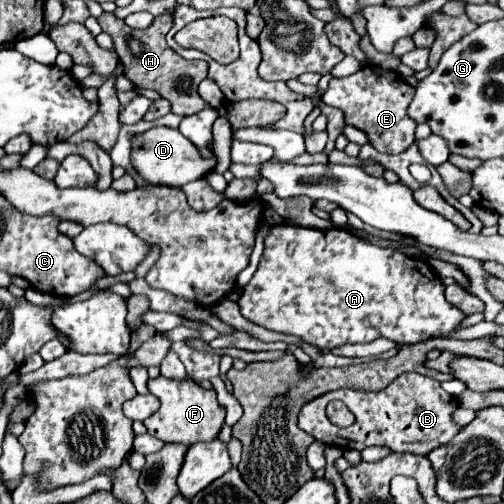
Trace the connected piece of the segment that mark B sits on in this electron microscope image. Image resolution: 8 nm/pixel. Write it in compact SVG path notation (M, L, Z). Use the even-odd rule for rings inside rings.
M403 373L379 393L339 389L315 397L313 401L305 403L305 407L301 409L299 427L309 435L313 435L317 441L341 449L361 451L371 445L385 445L397 453L427 455L431 449L445 445L461 429L451 421L451 413L455 411L455 407L457 407L455 397L443 391L439 381L425 377L421 373ZM331 399L341 399L351 409L351 413L355 415L353 425L337 427L327 419L325 407Z

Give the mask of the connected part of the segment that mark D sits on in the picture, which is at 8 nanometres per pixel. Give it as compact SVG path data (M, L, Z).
M155 127L131 137L131 165L149 185L183 187L185 183L205 177L215 167L215 159L203 159L197 147L187 137L183 137L179 129Z

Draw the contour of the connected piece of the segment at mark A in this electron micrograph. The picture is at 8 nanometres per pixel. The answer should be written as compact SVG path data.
M275 225L269 235L265 237L265 251L261 255L261 263L255 271L255 275L251 277L251 281L243 287L243 295L239 297L239 307L241 307L241 315L265 329L271 329L271 331L279 331L279 333L287 333L287 335L295 335L299 337L301 341L309 343L309 345L315 345L319 349L335 349L335 347L341 347L341 345L347 345L347 343L369 343L373 339L379 339L379 337L387 337L399 345L405 345L405 343L419 343L419 341L425 341L425 339L431 339L431 337L445 337L445 335L451 335L453 331L461 329L461 321L465 319L465 313L461 313L457 307L453 307L451 303L447 303L445 299L445 285L441 283L439 275L427 265L425 259L419 259L419 257L407 257L399 251L393 251L393 249L381 249L381 247L375 247L367 241L363 241L361 237L349 233L347 229L325 229L325 231L319 231L319 229L305 229L305 227L287 227L287 225Z

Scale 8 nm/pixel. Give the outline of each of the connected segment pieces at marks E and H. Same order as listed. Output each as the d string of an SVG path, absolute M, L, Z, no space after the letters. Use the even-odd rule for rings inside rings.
M365 65L349 77L333 77L323 93L323 103L341 109L345 113L345 123L365 131L369 143L377 151L401 153L415 143L415 121L407 113L413 91L415 89L397 71L387 71L377 65Z
M103 13L99 17L99 25L103 27L105 33L109 33L113 37L115 51L119 53L119 59L123 65L123 75L127 79L131 79L137 87L159 91L167 101L171 101L173 113L177 113L181 117L199 113L201 109L207 107L207 103L197 93L197 85L205 79L207 63L185 61L173 49L167 47L165 35L173 27L173 17L169 13L155 17L151 27L147 27L147 29L133 29L123 19L115 17L113 13ZM129 37L131 37L131 43L129 43Z

